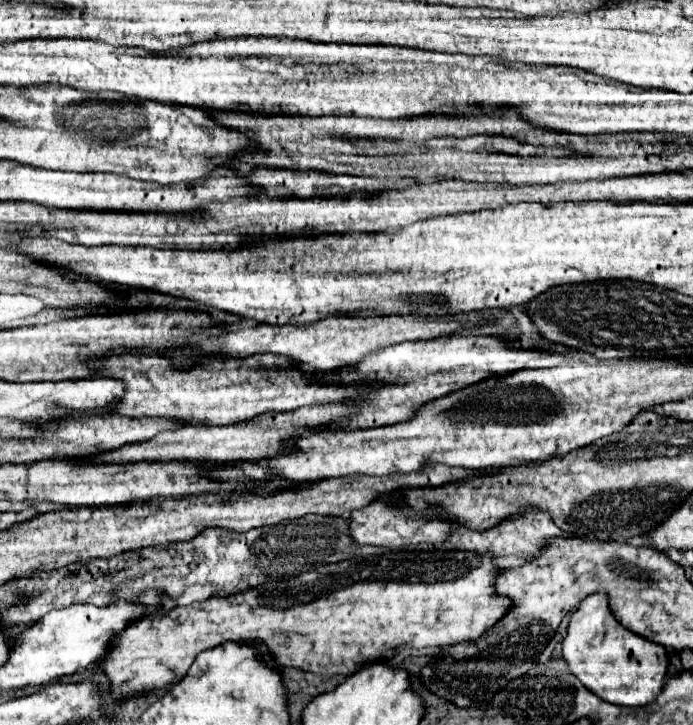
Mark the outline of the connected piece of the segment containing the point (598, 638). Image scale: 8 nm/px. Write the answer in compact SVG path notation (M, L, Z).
M601 592L587 596L573 612L563 640L563 658L571 674L585 688L601 696L601 700L621 706L645 706L653 702L659 696L669 670L667 650L613 620Z

